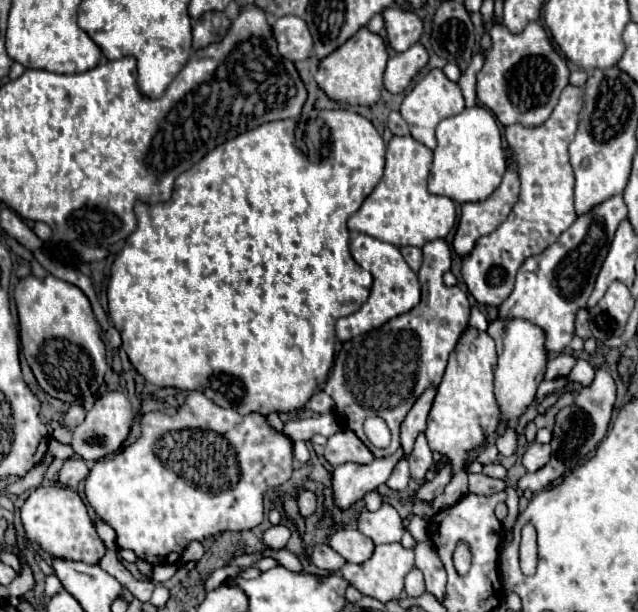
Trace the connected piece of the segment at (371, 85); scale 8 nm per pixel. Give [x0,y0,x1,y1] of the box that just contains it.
[315,28,389,106]

